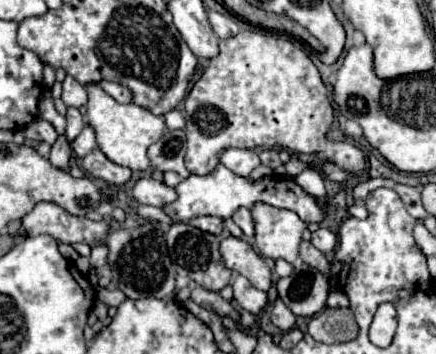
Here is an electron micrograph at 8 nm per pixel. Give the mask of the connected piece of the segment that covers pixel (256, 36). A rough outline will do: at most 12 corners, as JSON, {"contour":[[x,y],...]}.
{"contour":[[289,39],[219,41],[185,99],[185,165],[225,149],[323,153],[361,175],[327,139],[333,105]]}

